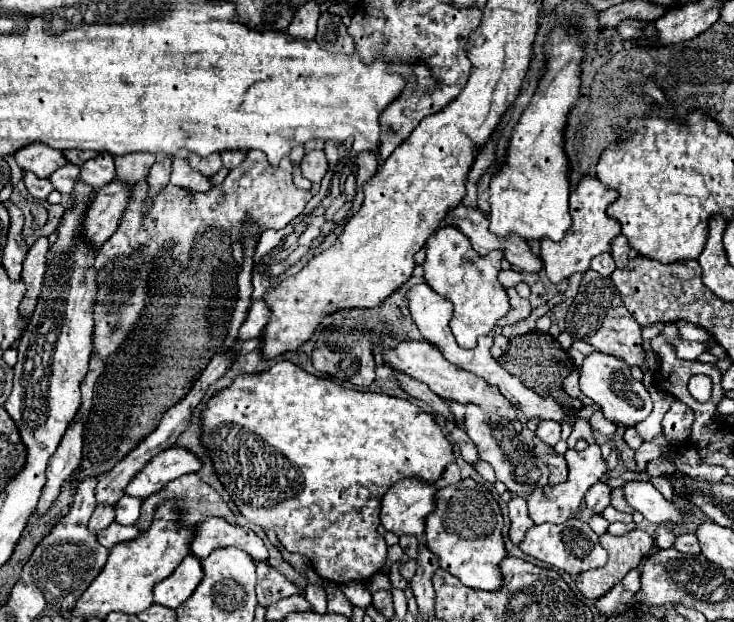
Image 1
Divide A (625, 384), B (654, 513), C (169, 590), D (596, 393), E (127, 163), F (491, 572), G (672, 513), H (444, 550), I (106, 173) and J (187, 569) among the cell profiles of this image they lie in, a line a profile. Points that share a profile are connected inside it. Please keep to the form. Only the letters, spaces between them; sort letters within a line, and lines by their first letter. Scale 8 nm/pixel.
A D
B G
C J
E
F H
I

